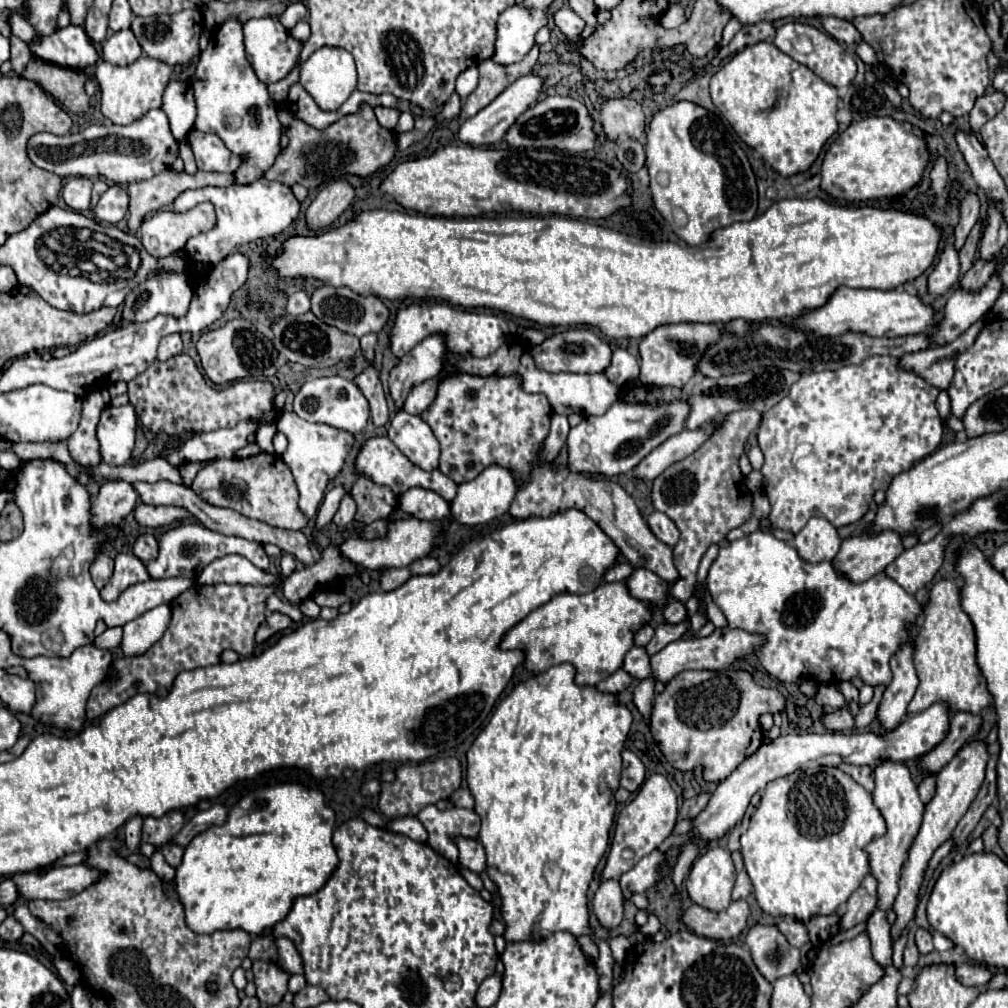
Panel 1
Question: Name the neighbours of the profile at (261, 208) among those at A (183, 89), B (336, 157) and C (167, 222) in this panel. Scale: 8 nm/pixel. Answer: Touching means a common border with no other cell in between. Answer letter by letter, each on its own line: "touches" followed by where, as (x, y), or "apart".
A: apart
B: touches (276, 181)
C: touches (192, 208)

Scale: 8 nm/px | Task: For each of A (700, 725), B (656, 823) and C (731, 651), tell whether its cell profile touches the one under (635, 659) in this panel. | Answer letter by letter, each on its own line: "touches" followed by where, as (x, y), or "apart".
A: apart
B: apart
C: touches (649, 666)

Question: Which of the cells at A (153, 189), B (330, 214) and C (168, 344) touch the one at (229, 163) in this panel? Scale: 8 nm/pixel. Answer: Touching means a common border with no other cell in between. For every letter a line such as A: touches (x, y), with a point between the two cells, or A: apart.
A: touches (215, 171)
B: apart
C: apart

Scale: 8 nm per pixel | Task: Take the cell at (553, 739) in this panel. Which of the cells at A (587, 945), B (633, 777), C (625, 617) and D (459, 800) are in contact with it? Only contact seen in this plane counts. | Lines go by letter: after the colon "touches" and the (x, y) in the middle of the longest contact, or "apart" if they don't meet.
A: touches (592, 942)
B: touches (621, 766)
C: touches (574, 673)
D: touches (472, 797)

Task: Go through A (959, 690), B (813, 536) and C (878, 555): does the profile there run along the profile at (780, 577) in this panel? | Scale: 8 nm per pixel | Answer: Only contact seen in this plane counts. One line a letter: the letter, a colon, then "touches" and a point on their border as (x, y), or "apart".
A: touches (921, 614)
B: touches (806, 560)
C: touches (851, 580)

